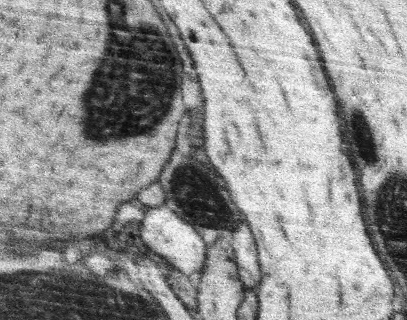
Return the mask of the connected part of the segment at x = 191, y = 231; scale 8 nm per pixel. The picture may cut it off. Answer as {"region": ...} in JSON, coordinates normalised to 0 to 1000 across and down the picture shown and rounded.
{"region":[[[410,638],[361,653],[361,672],[339,700],[339,731],[349,738],[351,756],[359,756],[366,775],[383,781],[408,813],[418,813],[437,847],[486,869],[506,834],[516,766],[474,700],[452,688]]]}

